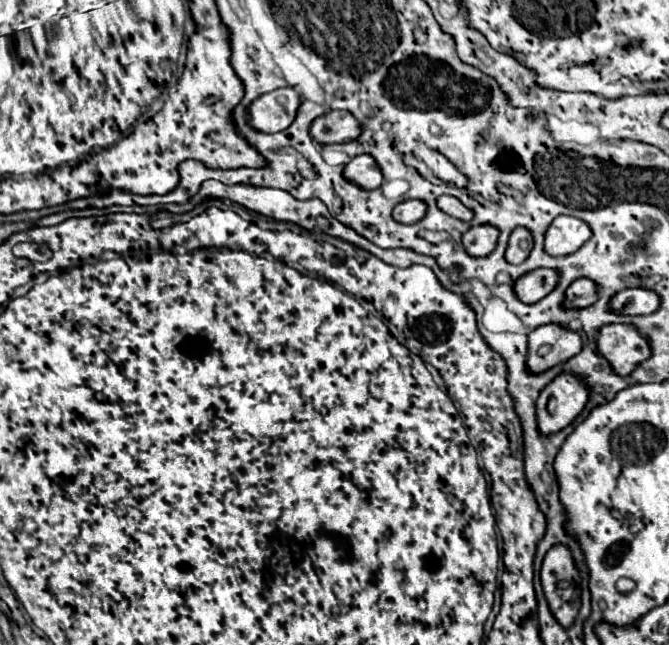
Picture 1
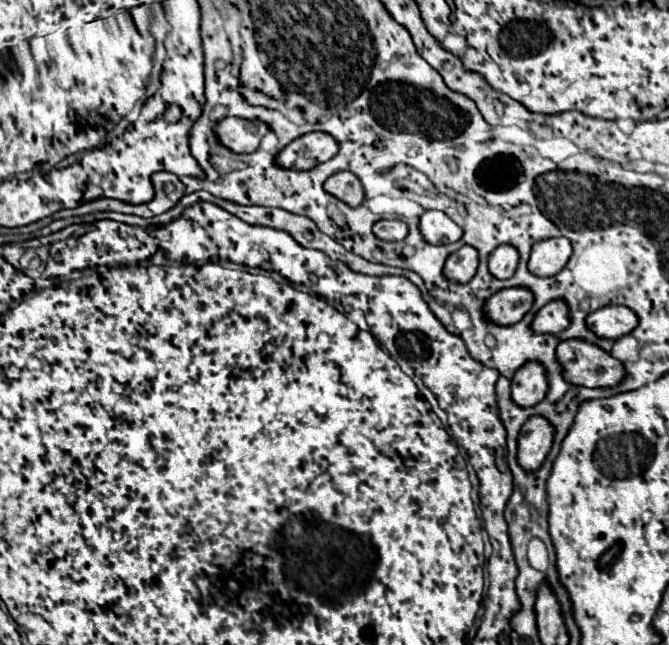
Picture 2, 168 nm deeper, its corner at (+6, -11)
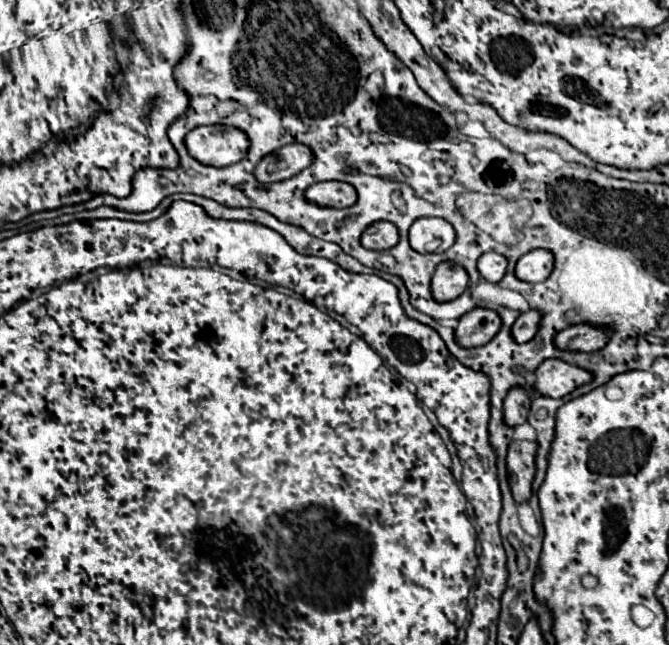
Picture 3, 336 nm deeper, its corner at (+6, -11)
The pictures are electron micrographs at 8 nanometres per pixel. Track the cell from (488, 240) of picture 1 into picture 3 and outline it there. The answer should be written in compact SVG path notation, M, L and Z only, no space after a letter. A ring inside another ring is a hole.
M441 263L431 279L431 293L433 299L443 303L443 301L453 301L457 299L465 289L467 289L469 277L463 267L453 265L453 263Z

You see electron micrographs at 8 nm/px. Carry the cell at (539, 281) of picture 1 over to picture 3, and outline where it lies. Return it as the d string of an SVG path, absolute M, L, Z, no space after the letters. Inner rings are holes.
M475 307L473 311L465 313L455 327L455 339L461 347L471 349L489 343L501 327L501 319L495 311Z

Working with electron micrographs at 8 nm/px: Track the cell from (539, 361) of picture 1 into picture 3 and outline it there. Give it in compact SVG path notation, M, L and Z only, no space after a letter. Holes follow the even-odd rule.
M513 387L503 401L503 421L509 427L517 427L527 421L529 415L529 397L523 387Z

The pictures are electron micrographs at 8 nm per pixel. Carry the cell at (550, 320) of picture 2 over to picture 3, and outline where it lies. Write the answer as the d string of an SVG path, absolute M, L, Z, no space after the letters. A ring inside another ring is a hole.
M527 311L527 313L521 313L517 317L517 321L513 323L511 327L511 335L517 343L527 343L535 337L537 329L539 329L539 321L541 321L541 313L537 311Z

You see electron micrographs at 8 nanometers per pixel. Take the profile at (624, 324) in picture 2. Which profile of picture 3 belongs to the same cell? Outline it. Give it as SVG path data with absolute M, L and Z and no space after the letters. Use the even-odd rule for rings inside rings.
M573 325L567 327L565 331L559 331L553 339L557 349L563 351L583 351L583 353L593 353L605 347L605 343L609 341L607 331L593 327L593 325Z

